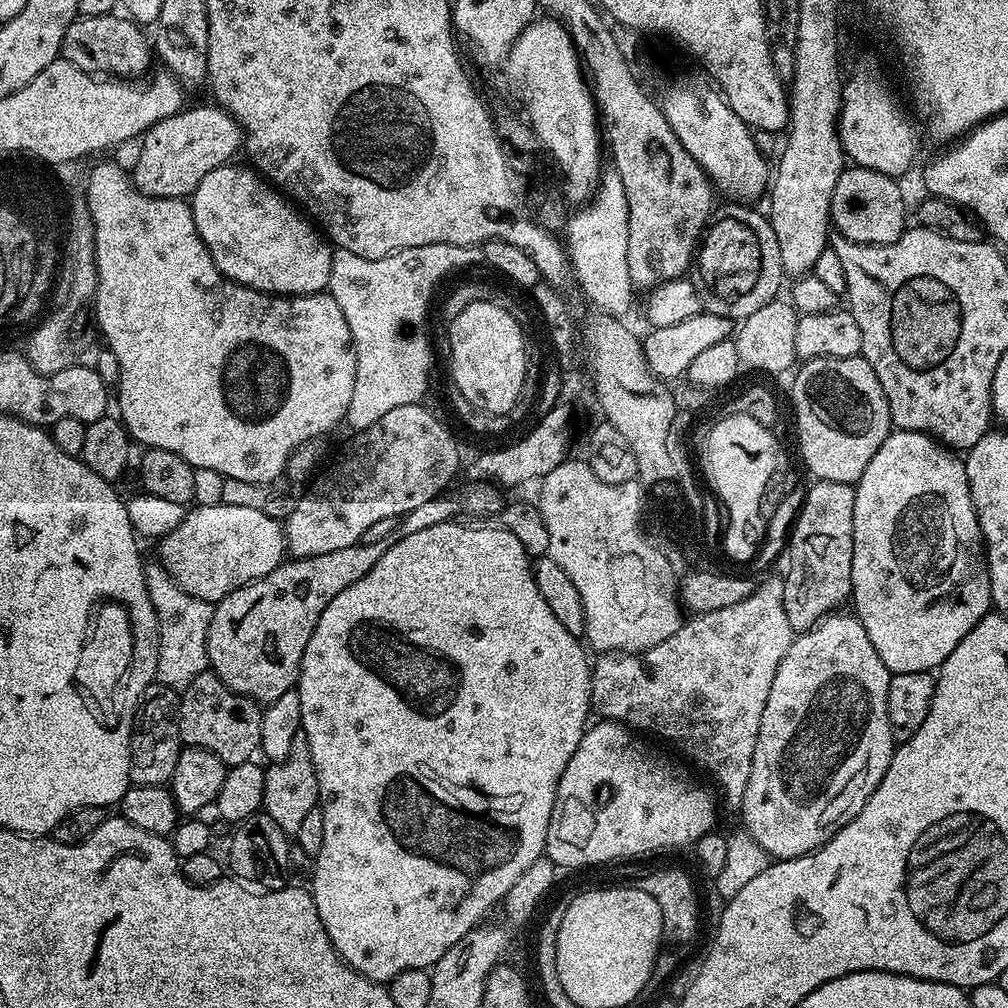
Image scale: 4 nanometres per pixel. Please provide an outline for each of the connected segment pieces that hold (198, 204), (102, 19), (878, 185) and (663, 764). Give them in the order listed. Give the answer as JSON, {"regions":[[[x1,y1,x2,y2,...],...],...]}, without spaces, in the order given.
{"regions":[[[236,162,223,164,198,182,190,203,194,226,198,226,198,234,206,250,210,250,210,258,214,258,214,266,228,280,277,296,305,296,327,289,333,254,329,241,259,172,248,166,239,168]],[[122,14,79,17,67,27,60,56,95,76,137,79,149,71,148,66,152,63,152,46,143,32,140,24]],[[855,166,845,167,838,178,838,186,834,186,832,224,835,231,856,244,889,244,898,239,906,231,906,223,904,224,904,192,896,184,899,183,886,174]],[[601,719,596,723,593,723,591,727,585,731,583,738,578,742,578,750,574,750,570,762,566,762,566,770,562,770,562,778,558,782,558,790,554,798,554,810,550,814,550,826,548,827,546,842,544,843,544,851,547,859,551,860,557,869,584,868,587,864,608,864,611,860,622,859,623,856,644,856,647,852,660,852,663,848,684,848,687,844,689,847,695,845,698,838,702,838,707,832,713,831,713,829,717,827,717,797,714,795,711,787,709,787,710,789,703,788,698,781,691,780,691,778,688,777,686,769,679,768,674,761,667,760,664,756,659,756,650,745,643,744,643,742,639,740,641,737,637,735,633,729,618,724,615,720]]]}

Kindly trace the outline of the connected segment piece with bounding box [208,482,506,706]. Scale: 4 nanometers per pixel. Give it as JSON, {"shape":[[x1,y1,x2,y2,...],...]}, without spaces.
{"shape":[[491,482,466,484,453,496,435,496,430,498,430,502,399,517,394,530,390,530,382,542,358,543,346,546,346,550,334,550,331,554,285,559,274,571,266,574,266,578,258,578,226,594,226,598,215,601,208,631,211,671,231,692,246,696,261,706,293,691,300,679,300,663,306,642,310,642,310,634,314,634,322,610,326,610,326,606,330,606,346,586,354,586,358,578,370,574,378,558,382,558,390,546,402,542,402,538,410,534,418,534,418,530,430,530,430,526,455,521,463,517,460,516,463,512,468,516,499,517,506,503,504,492]]}

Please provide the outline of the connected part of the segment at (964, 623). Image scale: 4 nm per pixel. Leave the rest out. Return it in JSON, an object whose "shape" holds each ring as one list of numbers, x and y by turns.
{"shape":[[893,430,889,432,886,442,878,446,878,454,870,458,870,466,862,474,862,478,855,485,856,497,854,498,854,562,852,563,852,595,851,607,854,615,860,619,870,643,874,650,878,650,878,658,888,668,888,671,897,672,932,672,939,669,940,665,978,626,978,622,987,616,992,608,992,591,990,590,990,574,988,573,988,558,984,551,984,535,980,532,978,518,974,510,974,502,970,498,970,482,966,478,964,461,955,451,949,450,940,441,924,435,922,432,902,432]]}

